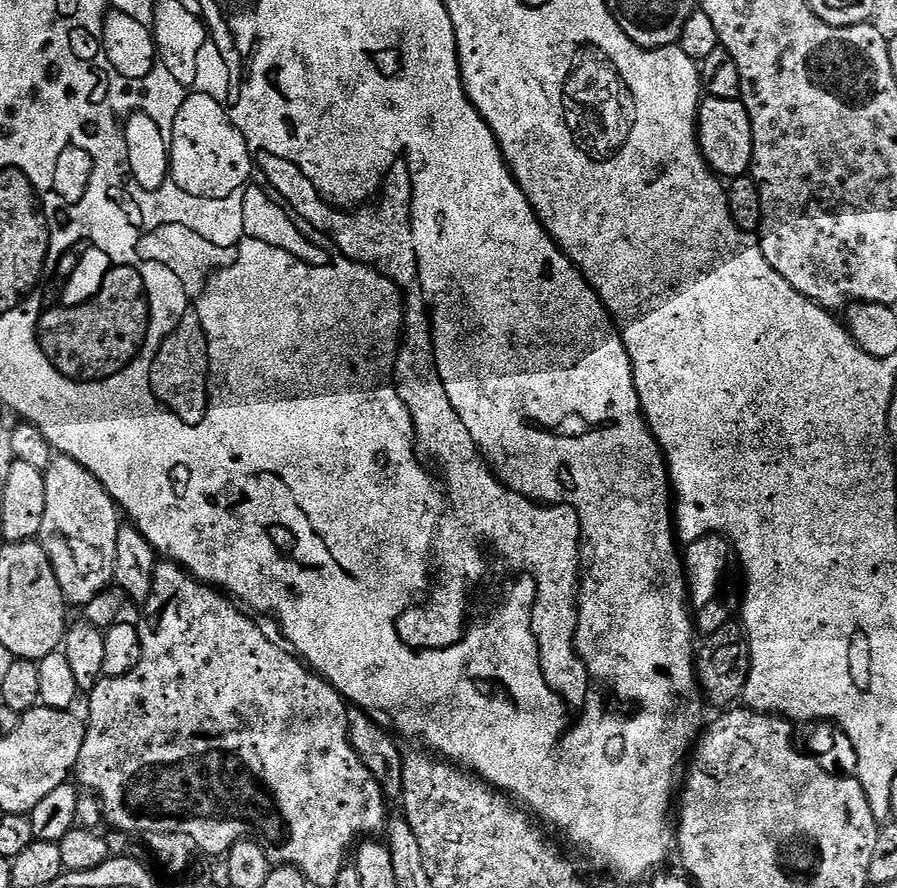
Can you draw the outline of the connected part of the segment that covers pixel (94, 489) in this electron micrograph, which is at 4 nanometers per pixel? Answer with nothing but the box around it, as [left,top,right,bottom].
[38,454,122,606]

